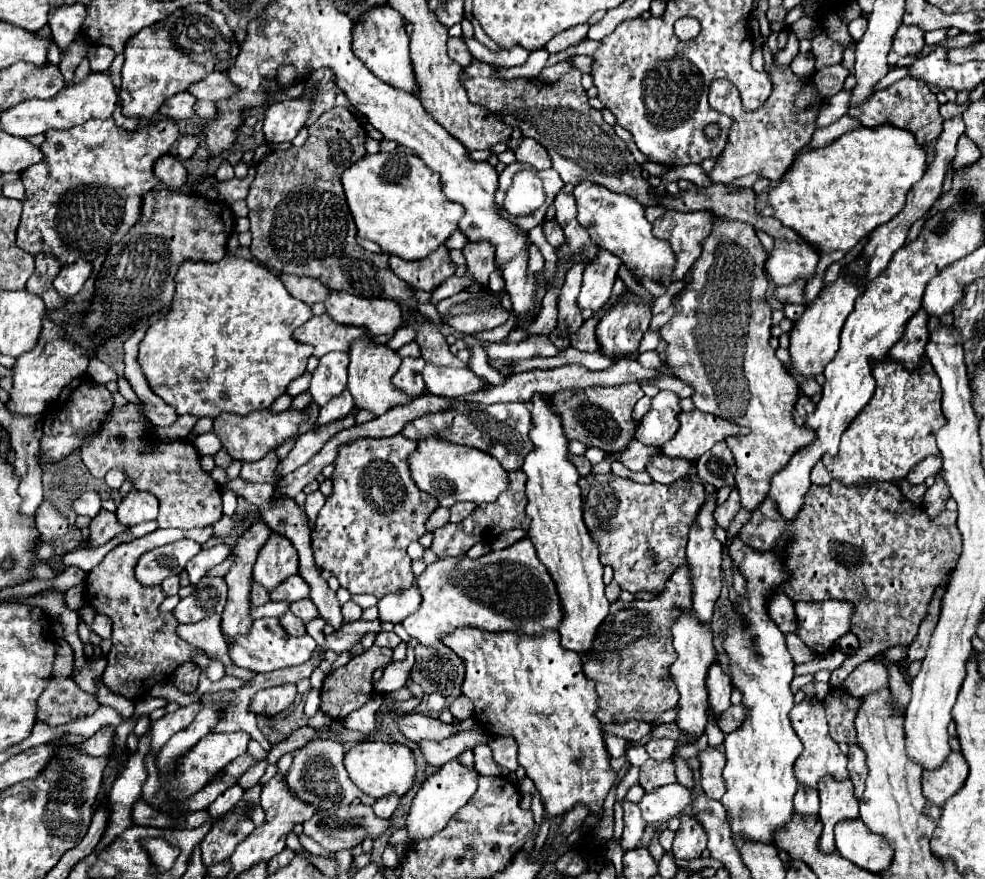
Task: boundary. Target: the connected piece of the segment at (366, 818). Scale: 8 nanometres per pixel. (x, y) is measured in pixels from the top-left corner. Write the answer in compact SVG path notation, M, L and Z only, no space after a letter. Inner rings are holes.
M357 804L357 806L341 806L341 808L333 808L333 810L321 810L317 812L311 820L307 820L303 824L303 832L313 838L317 844L321 844L325 850L329 852L337 852L337 850L345 850L345 848L355 848L359 846L367 836L371 840L377 840L379 836L383 836L387 830L391 828L391 820L383 820L377 818L371 806L365 804Z

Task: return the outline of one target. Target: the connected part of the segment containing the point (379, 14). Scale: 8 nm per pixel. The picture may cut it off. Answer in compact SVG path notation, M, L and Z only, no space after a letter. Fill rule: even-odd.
M375 6L363 22L355 22L355 34L353 34L353 50L359 54L363 64L377 74L377 78L383 78L383 82L405 90L405 92L419 92L419 84L413 78L413 64L409 56L409 36L405 32L405 20L403 16L387 6Z

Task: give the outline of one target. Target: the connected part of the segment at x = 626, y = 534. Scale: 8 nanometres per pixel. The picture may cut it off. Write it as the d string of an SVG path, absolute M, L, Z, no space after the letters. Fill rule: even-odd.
M589 474L585 478L579 478L579 488L583 498L583 520L599 546L601 564L613 568L615 580L621 586L621 590L627 590L633 594L637 592L659 594L665 588L665 582L669 580L669 576L675 572L675 568L687 560L685 558L687 534L705 500L703 484L691 482L689 478L673 482L671 486L663 486L655 482L635 484L615 474L605 474L605 476Z

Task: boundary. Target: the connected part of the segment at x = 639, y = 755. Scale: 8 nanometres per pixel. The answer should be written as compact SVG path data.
M637 746L637 748L629 748L625 756L627 756L627 760L629 760L633 766L637 766L637 768L639 768L641 764L645 764L645 760L649 758L649 754L645 752L645 748L643 748L643 746Z

